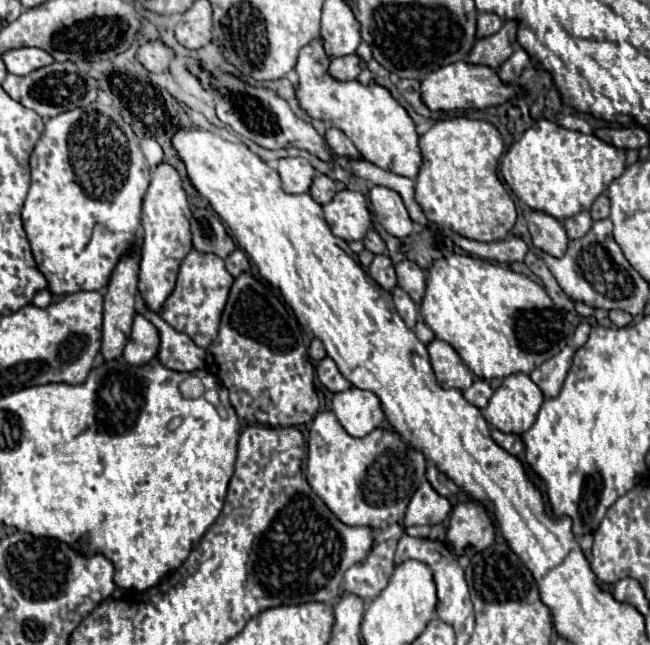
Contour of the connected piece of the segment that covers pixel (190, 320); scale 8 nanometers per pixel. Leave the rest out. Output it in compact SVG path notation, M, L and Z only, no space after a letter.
M195 249L183 259L175 291L169 295L161 309L161 317L177 331L187 333L199 347L207 347L217 337L219 319L223 307L227 303L229 289L233 285L233 277L225 269L225 261L215 253L199 253Z

